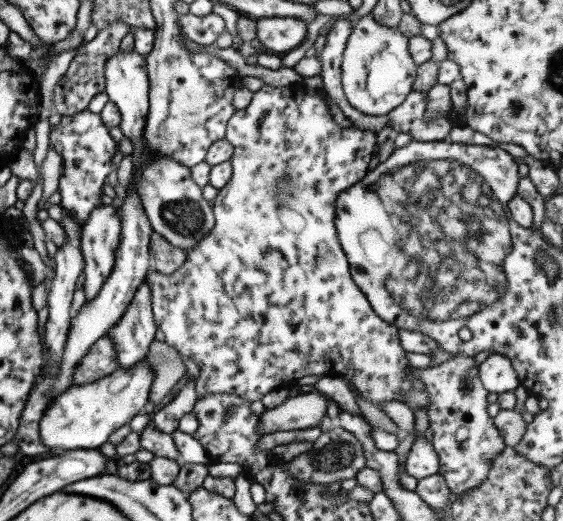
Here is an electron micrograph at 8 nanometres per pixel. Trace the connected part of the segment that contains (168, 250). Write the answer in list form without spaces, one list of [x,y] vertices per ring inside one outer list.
[[[153,233],[148,243],[152,270],[168,276],[184,262],[186,253],[177,246],[169,245],[161,236]]]

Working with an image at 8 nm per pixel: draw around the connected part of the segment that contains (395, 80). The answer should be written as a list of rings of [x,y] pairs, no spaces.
[[[370,13],[357,20],[345,41],[339,70],[347,103],[365,115],[379,116],[387,114],[405,100],[412,91],[416,66],[409,55],[407,40],[397,26],[385,27],[376,23]]]

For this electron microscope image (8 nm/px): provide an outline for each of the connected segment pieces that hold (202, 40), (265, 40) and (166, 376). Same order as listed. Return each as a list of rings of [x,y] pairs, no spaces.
[[[212,12],[205,16],[181,14],[177,25],[185,38],[203,46],[215,44],[217,36],[225,30],[223,18]]]
[[[297,17],[255,19],[255,37],[267,52],[283,55],[306,38],[307,23]]]
[[[155,340],[147,347],[144,360],[155,370],[149,387],[148,400],[157,406],[163,406],[167,394],[185,376],[185,364],[175,348]]]

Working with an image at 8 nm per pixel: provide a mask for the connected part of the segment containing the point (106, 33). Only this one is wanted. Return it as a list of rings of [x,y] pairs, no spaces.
[[[115,22],[107,28],[96,32],[95,36],[84,45],[81,44],[68,64],[66,72],[53,88],[52,102],[56,112],[72,115],[89,108],[90,100],[105,88],[105,61],[117,52],[121,39],[129,33],[131,27],[127,22]]]

